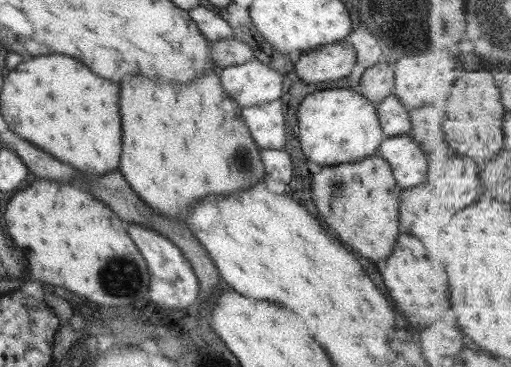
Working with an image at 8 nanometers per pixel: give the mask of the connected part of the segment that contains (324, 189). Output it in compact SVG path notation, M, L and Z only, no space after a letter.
M371 155L345 166L327 166L313 174L311 200L319 208L321 220L361 256L379 260L391 254L399 232L399 186L395 184L385 159Z

